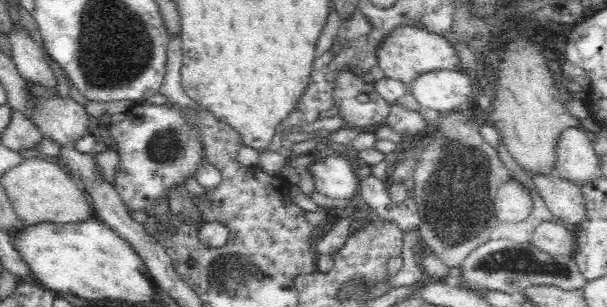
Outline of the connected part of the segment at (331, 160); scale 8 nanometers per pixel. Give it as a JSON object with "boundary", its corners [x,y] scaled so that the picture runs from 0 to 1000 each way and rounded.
{"boundary":[[[537,508],[524,518],[507,554],[519,573],[519,619],[550,651],[577,651],[591,622],[593,577],[582,515]]]}

